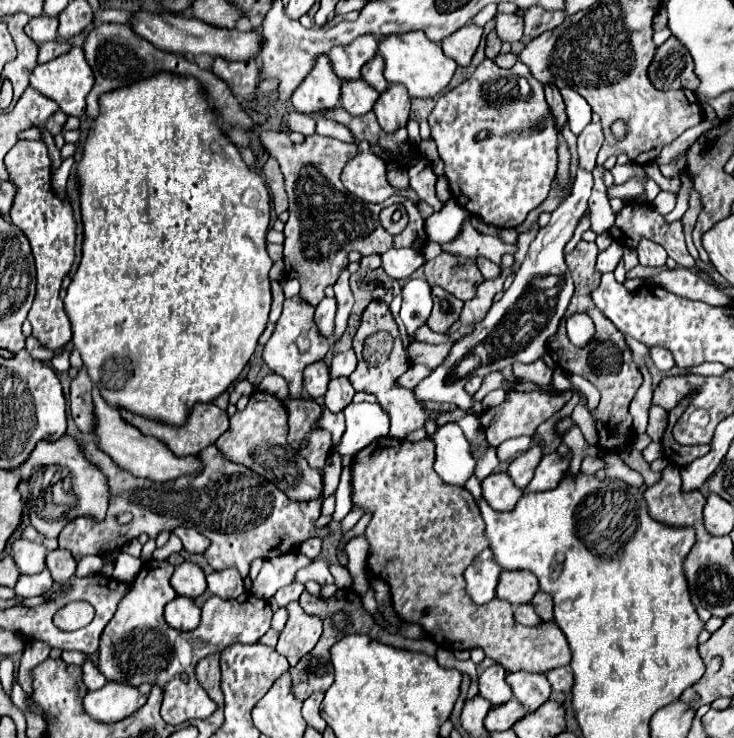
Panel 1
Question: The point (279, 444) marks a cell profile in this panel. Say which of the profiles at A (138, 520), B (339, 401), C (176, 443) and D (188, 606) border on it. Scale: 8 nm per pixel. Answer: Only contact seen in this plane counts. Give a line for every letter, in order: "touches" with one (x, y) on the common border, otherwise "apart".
A: touches (263, 477)
B: apart
C: touches (225, 431)
D: apart

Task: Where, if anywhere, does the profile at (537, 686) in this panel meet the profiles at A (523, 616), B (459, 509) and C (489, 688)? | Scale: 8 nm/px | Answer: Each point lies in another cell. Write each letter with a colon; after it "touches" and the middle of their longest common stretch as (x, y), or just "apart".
A: apart
B: touches (526, 671)
C: touches (508, 685)

